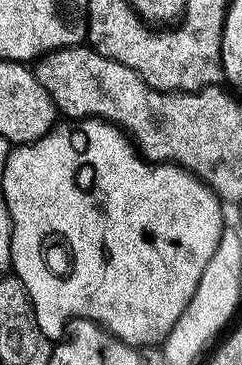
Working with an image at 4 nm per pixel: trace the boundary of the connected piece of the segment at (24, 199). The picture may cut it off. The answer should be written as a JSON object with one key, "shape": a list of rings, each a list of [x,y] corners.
{"shape":[[[79,119],[62,121],[51,130],[31,143],[21,143],[16,148],[18,155],[18,211],[16,207],[16,255],[18,251],[18,268],[16,274],[23,282],[31,299],[35,313],[36,325],[40,333],[53,341],[61,339],[67,323],[72,319],[91,319],[99,327],[110,332],[120,341],[129,343],[135,349],[159,346],[172,333],[172,325],[180,321],[180,313],[192,301],[192,293],[196,293],[196,285],[200,285],[200,273],[204,273],[204,265],[216,253],[216,245],[220,245],[220,237],[224,230],[222,224],[223,200],[218,198],[213,189],[202,180],[197,179],[190,171],[173,163],[156,163],[147,161],[136,150],[121,127],[107,123],[105,119]]]}

